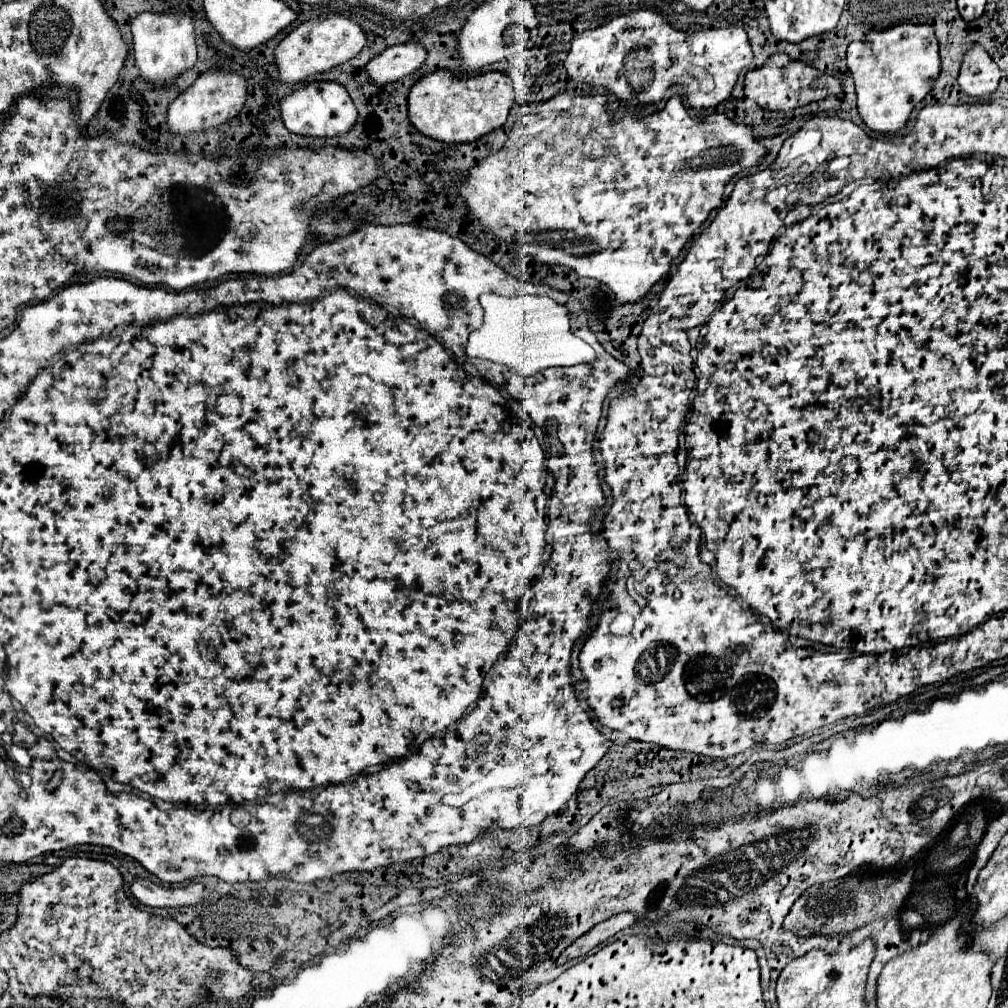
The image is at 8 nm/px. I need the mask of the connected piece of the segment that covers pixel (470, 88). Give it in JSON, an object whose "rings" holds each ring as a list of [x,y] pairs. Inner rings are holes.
{"rings":[[[436,70],[420,78],[408,94],[408,116],[412,126],[438,142],[474,142],[506,124],[514,104],[510,78],[502,72],[486,72],[474,78],[456,78],[448,70]]]}

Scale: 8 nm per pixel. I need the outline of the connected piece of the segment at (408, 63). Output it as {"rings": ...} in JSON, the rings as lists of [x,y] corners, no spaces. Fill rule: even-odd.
{"rings":[[[416,42],[386,48],[366,64],[366,74],[376,86],[394,84],[416,72],[426,60],[426,50]]]}

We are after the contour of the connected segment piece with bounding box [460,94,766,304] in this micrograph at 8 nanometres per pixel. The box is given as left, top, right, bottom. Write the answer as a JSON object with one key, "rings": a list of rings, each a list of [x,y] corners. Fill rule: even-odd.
{"rings":[[[556,94],[554,98],[550,98],[548,102],[544,102],[536,114],[526,114],[522,116],[514,130],[508,134],[508,142],[502,150],[498,150],[496,154],[490,154],[488,158],[484,158],[478,166],[474,166],[468,174],[468,184],[460,188],[460,194],[466,198],[466,204],[470,206],[470,210],[474,212],[474,216],[488,228],[492,230],[500,240],[504,240],[514,252],[520,254],[530,254],[534,256],[538,262],[544,264],[562,264],[568,266],[572,270],[576,270],[578,276],[588,276],[588,278],[596,278],[600,282],[604,282],[614,294],[616,300],[620,304],[626,302],[638,302],[642,296],[648,294],[648,290],[670,270],[670,264],[674,258],[678,258],[678,254],[682,252],[682,248],[686,246],[686,242],[694,236],[694,232],[706,222],[708,214],[718,208],[722,204],[722,190],[724,184],[734,176],[740,174],[742,170],[758,164],[764,156],[766,156],[766,148],[760,146],[750,128],[746,126],[744,130],[738,130],[740,124],[734,124],[732,120],[728,120],[724,114],[712,114],[706,118],[706,122],[688,112],[680,100],[678,94],[674,94],[666,106],[658,112],[652,112],[640,120],[636,120],[634,114],[622,114],[622,122],[614,122],[614,138],[608,140],[608,126],[610,124],[610,116],[606,114],[606,96],[600,94],[592,94],[588,96],[588,102],[584,102],[582,108],[582,98],[576,96],[566,96],[566,94]],[[598,140],[604,144],[604,152],[588,152],[588,142]]]}

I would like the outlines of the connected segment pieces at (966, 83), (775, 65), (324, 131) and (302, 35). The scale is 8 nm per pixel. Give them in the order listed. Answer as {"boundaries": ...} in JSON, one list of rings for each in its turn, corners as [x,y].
{"boundaries":[[[[974,46],[972,50],[968,50],[958,74],[960,88],[968,96],[982,98],[996,92],[998,82],[1000,82],[1000,68],[994,64],[990,54],[982,46]]],[[[774,54],[768,58],[768,62],[756,70],[746,72],[746,82],[744,82],[744,92],[746,98],[754,100],[760,108],[770,110],[770,112],[792,112],[800,106],[806,106],[810,102],[824,100],[828,96],[840,94],[842,84],[838,78],[824,74],[820,70],[814,70],[808,64],[794,62],[786,54]]],[[[312,82],[308,86],[294,90],[280,102],[280,112],[282,112],[284,126],[290,132],[300,136],[310,136],[310,138],[340,136],[352,130],[354,124],[358,122],[358,112],[350,94],[342,84],[336,82]]],[[[328,14],[324,20],[308,20],[294,28],[278,46],[276,46],[276,66],[278,66],[278,80],[286,86],[296,86],[302,82],[312,82],[320,74],[348,62],[366,46],[366,36],[362,28],[338,14]]]]}

